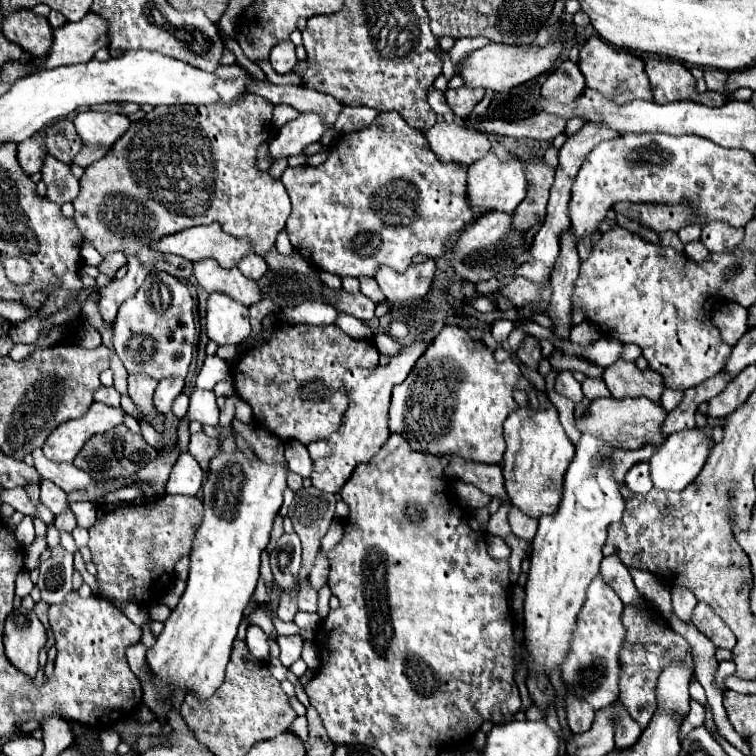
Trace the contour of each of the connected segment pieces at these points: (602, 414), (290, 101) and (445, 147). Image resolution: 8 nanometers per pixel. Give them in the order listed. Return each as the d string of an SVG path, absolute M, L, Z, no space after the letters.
M637 397L637 399L595 399L589 405L589 417L581 417L577 421L577 429L581 433L591 433L603 439L609 439L611 443L621 445L623 449L639 449L645 445L661 445L665 441L663 435L663 423L667 417L667 411L661 405L655 405L647 397Z
M247 73L247 93L257 93L257 95L265 97L267 101L271 101L273 105L291 105L299 113L315 111L315 113L323 115L329 125L335 123L335 119L343 107L331 95L301 87L301 85L273 85L269 79L257 81L251 73Z
M437 121L431 129L423 131L423 135L429 149L443 163L455 161L461 165L471 165L491 149L491 143L483 131L461 127L457 123Z

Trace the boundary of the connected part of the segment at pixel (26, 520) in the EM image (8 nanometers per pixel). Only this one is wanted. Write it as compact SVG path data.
M23 517L23 521L17 525L15 537L17 537L17 541L19 541L23 547L31 547L31 543L33 543L33 539L35 539L35 531L33 531L33 521L31 521L31 517Z

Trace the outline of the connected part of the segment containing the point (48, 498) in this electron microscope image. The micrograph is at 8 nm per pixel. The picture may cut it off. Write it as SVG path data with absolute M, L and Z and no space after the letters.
M41 479L41 501L55 513L63 513L69 509L67 499L65 499L65 491L61 491L61 487L57 487L53 481L49 479Z

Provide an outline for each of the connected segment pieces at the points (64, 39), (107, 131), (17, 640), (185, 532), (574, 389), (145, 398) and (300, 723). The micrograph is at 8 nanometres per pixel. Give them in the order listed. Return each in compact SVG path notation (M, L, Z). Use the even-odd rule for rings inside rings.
M89 13L81 21L65 23L53 31L53 45L43 59L35 61L35 69L87 63L93 59L95 51L107 45L107 23L99 15Z
M83 111L73 119L83 145L111 147L129 127L129 119L121 113L95 113Z
M23 607L15 609L5 621L3 643L7 659L19 671L35 677L39 669L39 653L47 643L45 627L35 611L27 611Z
M143 497L133 503L117 503L105 507L95 525L89 529L89 549L97 567L97 581L103 595L121 603L145 603L141 599L145 599L149 591L159 591L159 587L173 577L175 563L191 553L193 535L201 521L203 505L199 497ZM111 577L115 577L115 583L111 583Z
M559 371L557 381L555 381L555 391L567 399L571 399L575 405L581 405L581 401L585 399L579 381L575 381L571 371Z
M129 375L129 397L143 411L145 419L161 433L163 425L157 421L155 409L153 409L155 387L157 387L157 381L149 379L149 375Z
M297 717L289 729L293 735L297 735L297 739L301 739L301 743L305 745L307 753L311 751L311 743L309 743L309 733L307 733L307 719L305 717Z

